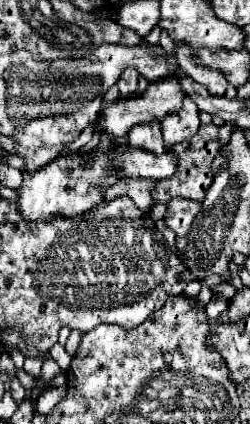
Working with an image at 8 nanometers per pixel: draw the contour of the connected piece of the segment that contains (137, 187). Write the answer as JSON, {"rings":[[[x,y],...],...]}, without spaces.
{"rings":[[[118,179],[110,189],[104,191],[104,203],[116,199],[118,195],[128,195],[142,211],[146,211],[152,205],[152,187],[156,181],[150,179]]]}

